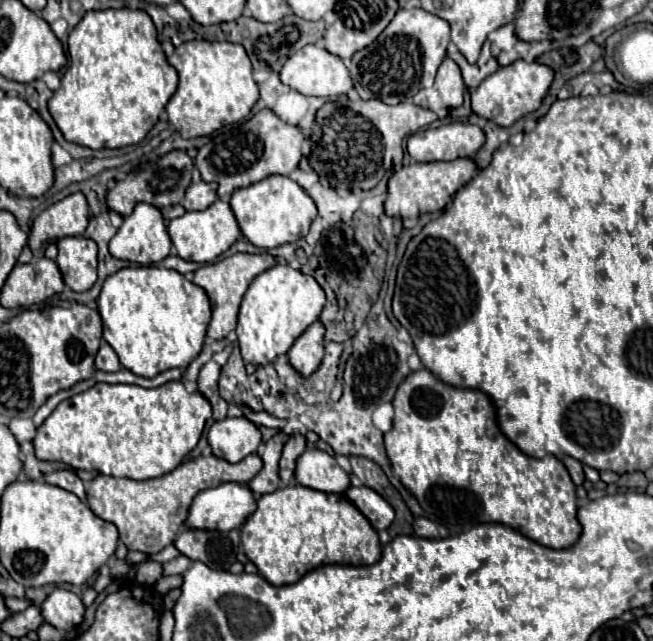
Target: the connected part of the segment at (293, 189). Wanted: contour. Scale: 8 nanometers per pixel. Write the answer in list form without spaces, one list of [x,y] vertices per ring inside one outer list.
[[[270,175],[258,183],[242,187],[232,193],[230,207],[236,215],[242,235],[260,249],[274,249],[284,243],[292,243],[306,235],[310,223],[316,217],[316,205],[306,191],[284,175]]]

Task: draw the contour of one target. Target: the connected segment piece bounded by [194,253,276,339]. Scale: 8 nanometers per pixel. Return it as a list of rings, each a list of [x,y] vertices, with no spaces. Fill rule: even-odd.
[[[234,253],[230,257],[216,261],[216,263],[208,263],[208,265],[202,265],[202,267],[196,269],[194,283],[206,289],[210,303],[212,303],[212,319],[210,319],[210,325],[208,325],[208,337],[224,339],[224,337],[228,337],[230,331],[234,331],[238,307],[240,307],[240,301],[242,301],[248,285],[252,283],[252,279],[258,273],[262,273],[262,271],[274,267],[274,265],[276,265],[276,257],[272,257],[270,253],[258,253],[258,255]]]

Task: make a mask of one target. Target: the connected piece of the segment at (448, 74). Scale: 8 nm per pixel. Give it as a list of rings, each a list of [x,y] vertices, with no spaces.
[[[446,57],[438,67],[438,75],[432,87],[421,89],[414,97],[416,105],[439,112],[440,109],[454,109],[462,105],[466,85],[458,65]]]

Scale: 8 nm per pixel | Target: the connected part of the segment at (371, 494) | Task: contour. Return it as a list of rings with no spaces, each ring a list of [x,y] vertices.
[[[348,487],[346,497],[362,511],[362,515],[372,523],[376,531],[386,529],[394,521],[394,509],[370,487]]]

